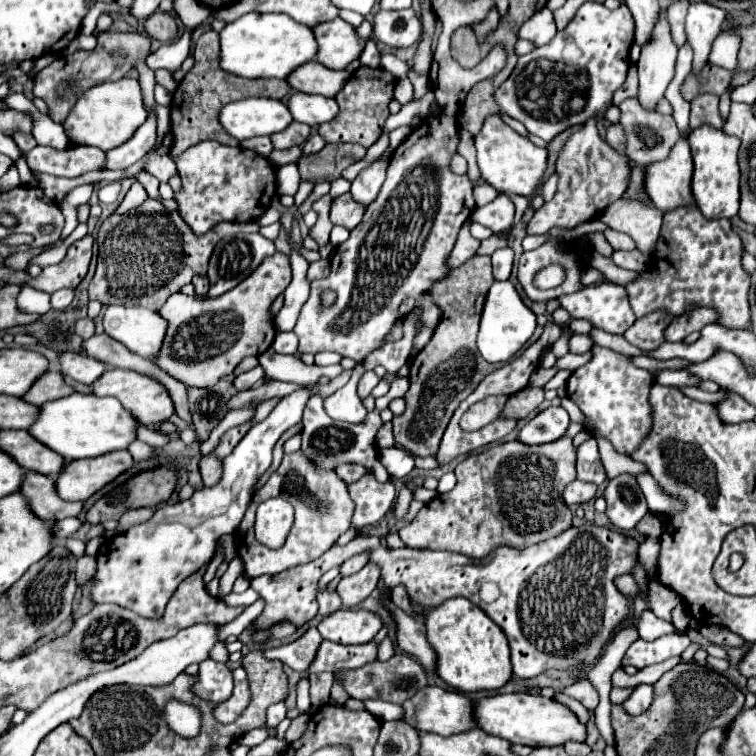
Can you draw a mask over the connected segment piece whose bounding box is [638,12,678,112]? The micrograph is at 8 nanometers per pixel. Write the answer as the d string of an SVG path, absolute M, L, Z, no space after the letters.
M662 12L652 42L648 42L648 46L642 48L642 56L638 60L638 74L640 74L638 102L644 110L654 112L656 104L664 98L664 92L674 76L676 54L678 48L670 38L668 22Z

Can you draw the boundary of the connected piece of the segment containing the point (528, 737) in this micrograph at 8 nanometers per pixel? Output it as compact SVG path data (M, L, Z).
M528 692L496 694L476 700L476 720L484 732L506 738L512 744L526 744L532 748L564 746L566 742L586 742L588 738L586 724L582 724L568 706L552 698Z

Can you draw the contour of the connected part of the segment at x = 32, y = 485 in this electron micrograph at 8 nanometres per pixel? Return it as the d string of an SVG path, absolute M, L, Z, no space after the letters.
M28 472L20 492L28 498L28 502L32 502L32 510L36 510L36 514L44 520L58 522L68 516L78 516L84 508L82 502L62 500L56 492L56 480L46 474Z

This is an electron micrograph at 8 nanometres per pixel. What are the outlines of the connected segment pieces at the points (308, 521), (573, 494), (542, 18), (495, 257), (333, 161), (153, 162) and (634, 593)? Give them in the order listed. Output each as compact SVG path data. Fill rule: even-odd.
M294 452L284 456L280 468L268 478L268 482L254 494L240 526L234 536L234 544L238 550L238 556L244 564L244 574L252 580L262 574L280 574L284 570L296 568L300 564L316 560L320 554L324 554L328 548L334 546L334 542L350 528L350 520L354 514L354 502L348 498L346 484L336 476L336 472L318 472L304 462L304 454ZM268 498L284 498L294 506L296 522L292 526L292 532L288 534L288 540L282 548L272 550L264 544L260 544L254 536L254 514L258 504L262 504Z
M574 480L570 482L570 486L564 490L564 502L568 506L578 506L584 504L588 500L592 500L596 496L598 486L590 484L590 482L582 482L582 480Z
M544 6L542 10L538 10L534 14L534 18L526 20L520 26L518 36L520 38L526 38L526 40L532 40L536 46L548 44L556 36L556 24L554 24L554 18L552 18L550 8Z
M510 246L498 248L498 250L492 254L492 266L494 266L494 278L496 278L496 280L506 280L506 278L510 278L512 260L514 260L514 252L512 252Z
M326 144L320 152L310 156L300 156L298 170L302 180L312 184L334 182L340 178L342 170L360 160L366 154L366 148L360 144Z
M152 156L146 164L146 172L156 176L160 182L168 182L172 176L178 174L176 164L168 156Z
M630 574L620 576L620 578L616 580L616 586L618 586L618 590L620 590L624 596L628 596L628 598L642 598L642 590L640 590L640 586L636 584L636 580L634 580Z

